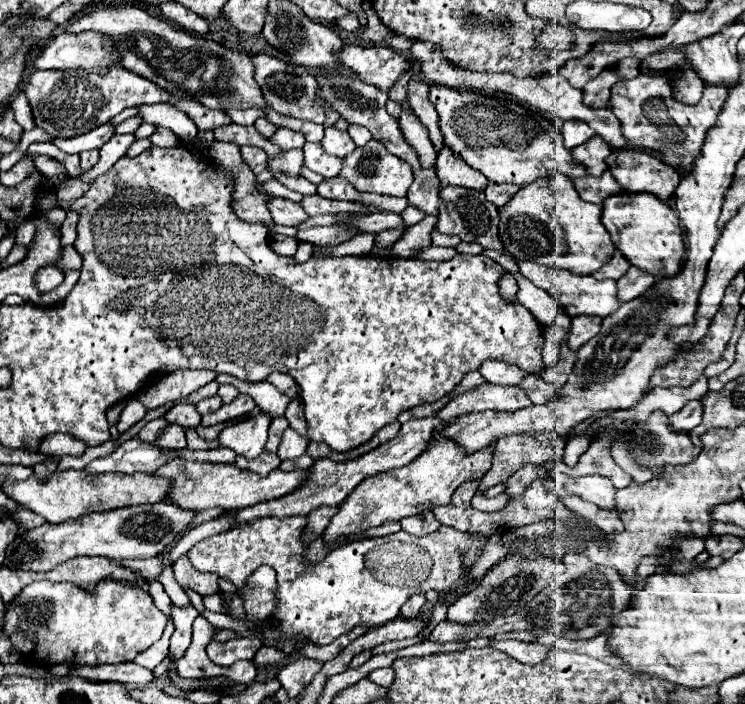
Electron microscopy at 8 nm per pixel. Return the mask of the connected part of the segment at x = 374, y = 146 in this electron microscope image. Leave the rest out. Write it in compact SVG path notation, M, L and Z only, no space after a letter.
M370 140L366 146L356 148L344 158L344 168L340 170L340 176L346 178L358 192L376 192L376 194L388 194L388 196L406 196L414 174L412 168L404 162L386 152L384 144L378 140Z

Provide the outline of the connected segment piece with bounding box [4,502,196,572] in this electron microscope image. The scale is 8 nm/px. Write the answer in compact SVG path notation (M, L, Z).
M160 502L148 506L128 506L110 512L94 512L62 524L46 522L40 528L32 528L16 536L16 540L6 548L4 566L12 570L40 572L52 570L76 556L106 556L114 560L158 556L176 538L176 534L192 522L194 514L196 512L178 508L176 504Z

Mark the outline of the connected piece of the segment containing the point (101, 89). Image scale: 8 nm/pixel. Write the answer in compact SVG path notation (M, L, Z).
M112 64L104 74L84 70L36 70L28 78L24 92L30 100L36 126L44 128L54 138L72 138L90 132L92 128L106 124L124 108L170 102L174 98L170 92L164 92L164 88L156 88L156 84L120 64Z

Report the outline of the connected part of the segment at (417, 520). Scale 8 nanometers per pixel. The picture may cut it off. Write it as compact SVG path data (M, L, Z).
M420 512L416 516L408 516L400 520L400 524L402 524L402 530L412 536L426 536L436 528L440 528L440 522L434 518L432 512Z

